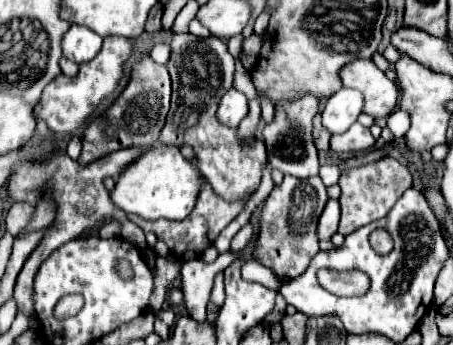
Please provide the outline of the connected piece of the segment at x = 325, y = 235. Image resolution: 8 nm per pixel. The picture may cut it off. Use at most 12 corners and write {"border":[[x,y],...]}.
{"border":[[329,200],[317,226],[321,240],[331,240],[339,224],[339,202]]}

